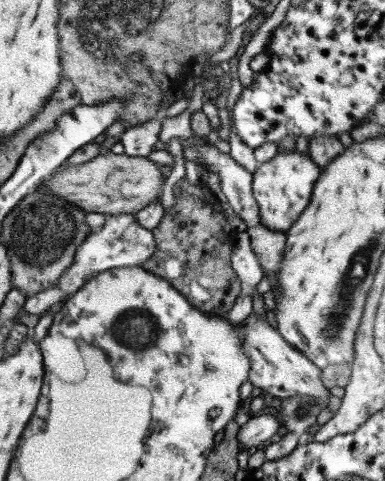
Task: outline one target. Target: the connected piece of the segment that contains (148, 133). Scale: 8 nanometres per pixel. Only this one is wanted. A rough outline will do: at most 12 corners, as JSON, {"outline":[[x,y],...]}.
{"outline":[[154,117],[126,128],[120,137],[126,156],[145,157],[158,141]]}

